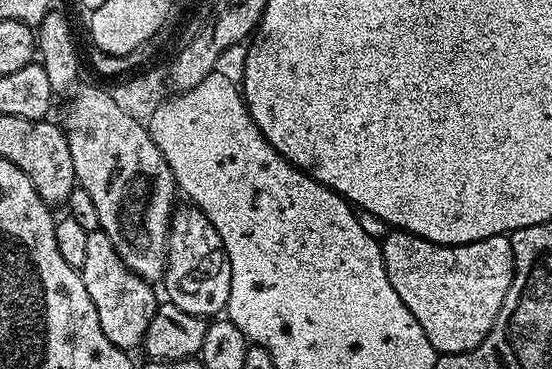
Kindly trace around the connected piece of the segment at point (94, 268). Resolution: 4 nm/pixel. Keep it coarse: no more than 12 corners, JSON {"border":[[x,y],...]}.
{"border":[[88,233],[82,269],[102,334],[139,349],[158,314],[153,285]]}

